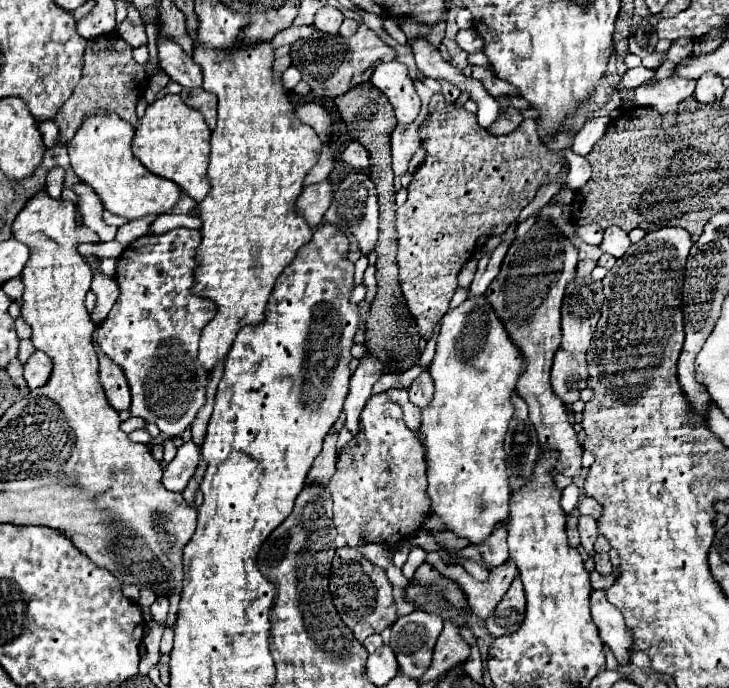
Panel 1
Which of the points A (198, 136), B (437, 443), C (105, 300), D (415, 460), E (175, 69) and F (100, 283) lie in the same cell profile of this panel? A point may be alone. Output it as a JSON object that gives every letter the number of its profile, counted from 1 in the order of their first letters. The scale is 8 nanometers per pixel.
{"A":1,"B":2,"C":3,"D":4,"E":5,"F":3}

